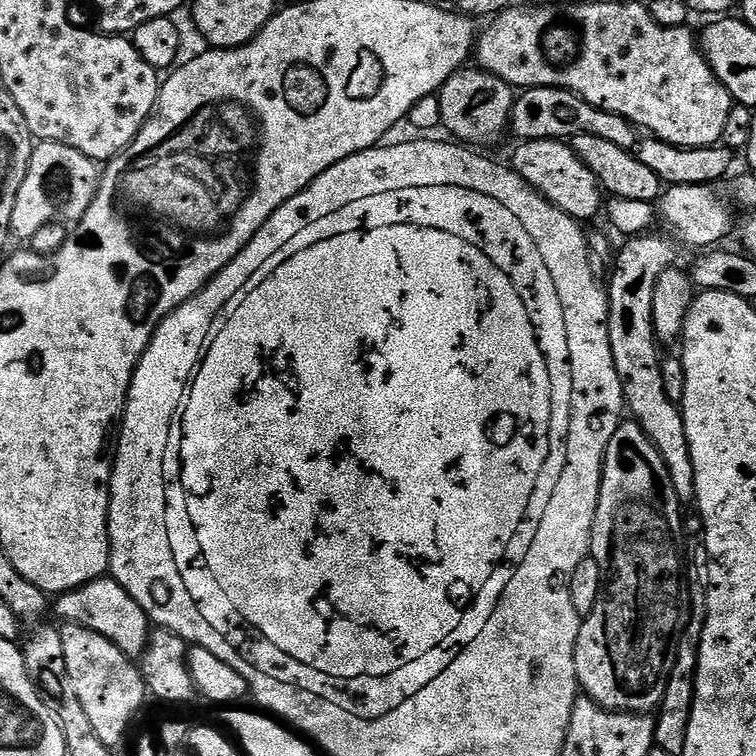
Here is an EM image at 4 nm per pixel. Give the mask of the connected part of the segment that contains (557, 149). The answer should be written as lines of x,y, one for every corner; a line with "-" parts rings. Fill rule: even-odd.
525,140
515,146
516,153
512,156
510,167
539,196
544,196
558,210
581,222
594,219
599,212
601,215
606,204
606,193
594,170
590,170
590,166
578,158
571,143
563,140

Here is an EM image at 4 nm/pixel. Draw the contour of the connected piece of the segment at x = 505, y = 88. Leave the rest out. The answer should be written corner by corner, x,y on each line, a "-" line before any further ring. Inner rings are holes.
465,66
454,73
440,87
438,93
442,106
442,125
453,132
457,141
468,146
496,144
509,131
512,118
514,89
493,72
485,72
476,66

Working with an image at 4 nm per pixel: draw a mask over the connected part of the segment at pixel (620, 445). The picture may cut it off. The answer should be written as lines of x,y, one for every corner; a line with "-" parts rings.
622,422
610,438
610,442
604,451
604,471
600,474
600,501
596,507
596,517
592,523
592,538
590,541
591,559
598,562
600,575
603,580
602,591
596,600
594,610
589,616
583,617
580,633
576,639
574,650
574,666
576,667
576,682
582,689
583,695
588,696
596,704
601,704
609,712
634,712
637,714
648,714
659,709
666,694
666,682
672,673
672,667
676,661
676,651
680,645
680,638
686,623
686,580
680,577
680,571
684,564
680,561
680,548
676,545
676,536
672,528
680,524
680,508
682,501
676,497
674,482
668,473
666,462
662,454
654,446
654,442
642,430
642,426
635,422

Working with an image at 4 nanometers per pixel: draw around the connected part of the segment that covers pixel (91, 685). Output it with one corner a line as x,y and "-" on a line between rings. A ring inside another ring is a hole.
64,622
59,629
62,651
66,654
66,674
70,674
74,694
78,694
82,710
86,710
90,717
94,734
102,738
107,748
115,749
116,744
123,742
136,711
146,701
144,679
140,676
139,667
133,657
122,654
114,642
102,638
102,634
94,634
94,630
86,630
86,626

